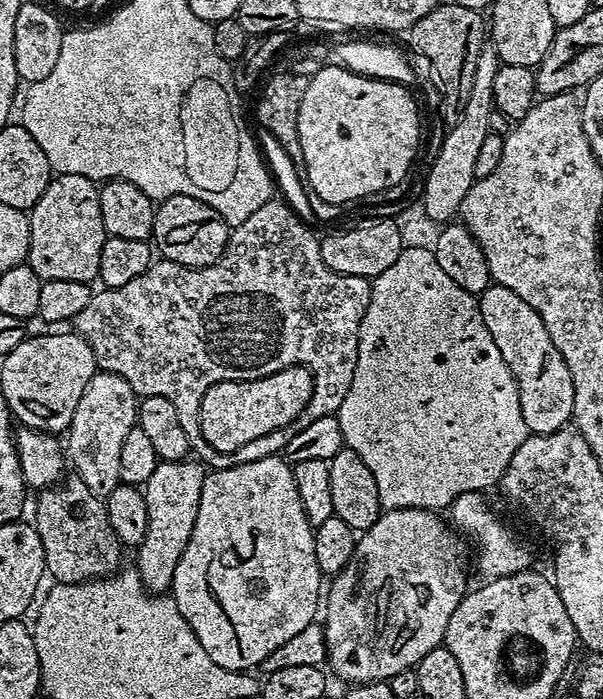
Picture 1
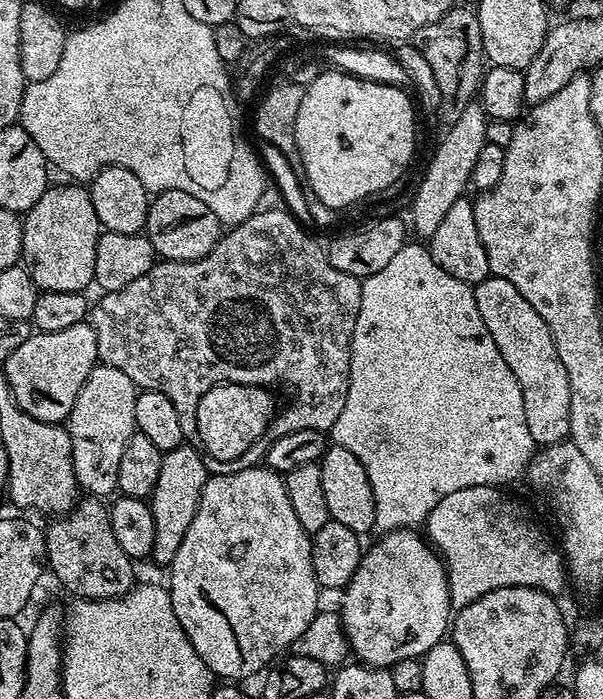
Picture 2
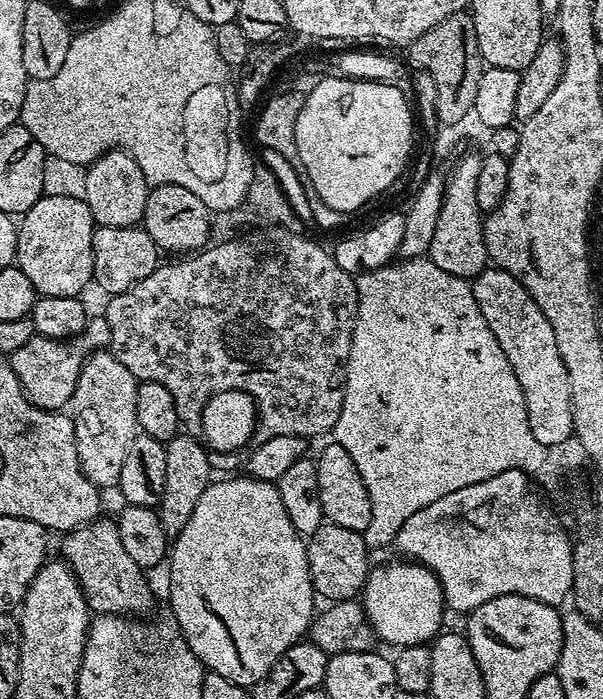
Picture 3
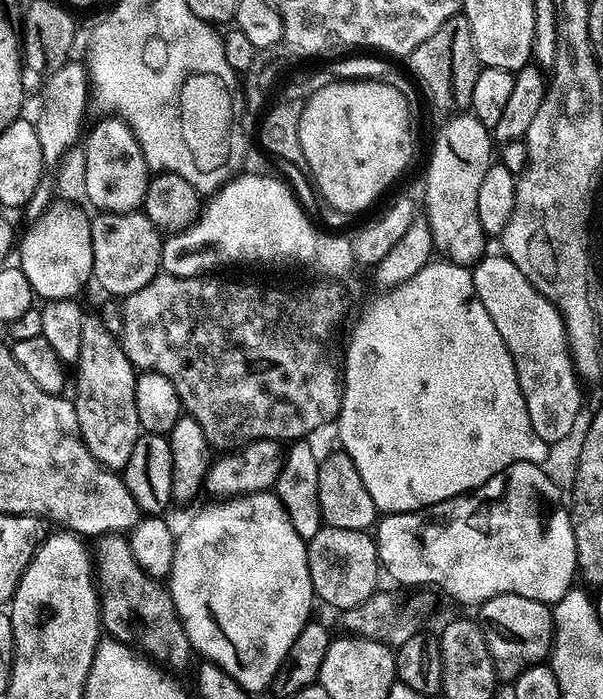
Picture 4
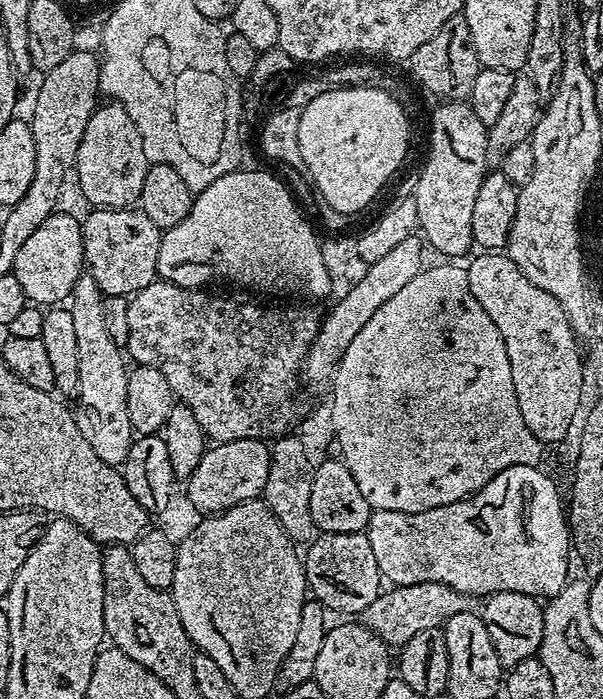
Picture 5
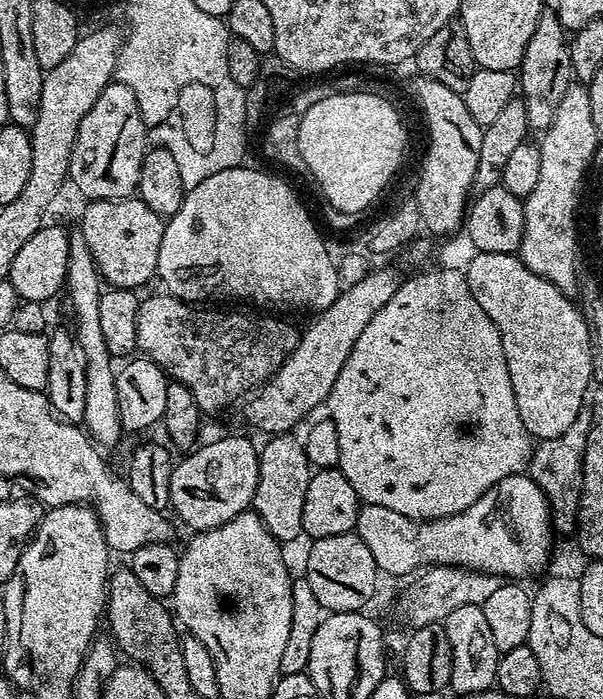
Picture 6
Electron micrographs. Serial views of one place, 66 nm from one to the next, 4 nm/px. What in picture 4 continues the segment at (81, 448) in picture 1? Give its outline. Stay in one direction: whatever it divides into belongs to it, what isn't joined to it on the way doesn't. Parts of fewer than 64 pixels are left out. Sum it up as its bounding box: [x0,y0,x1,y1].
[74,319,142,470]

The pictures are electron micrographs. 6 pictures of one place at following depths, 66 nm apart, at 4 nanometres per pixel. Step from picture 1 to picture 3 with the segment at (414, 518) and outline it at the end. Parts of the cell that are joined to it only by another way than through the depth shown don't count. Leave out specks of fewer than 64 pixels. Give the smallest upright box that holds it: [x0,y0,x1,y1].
[362,558,446,650]

